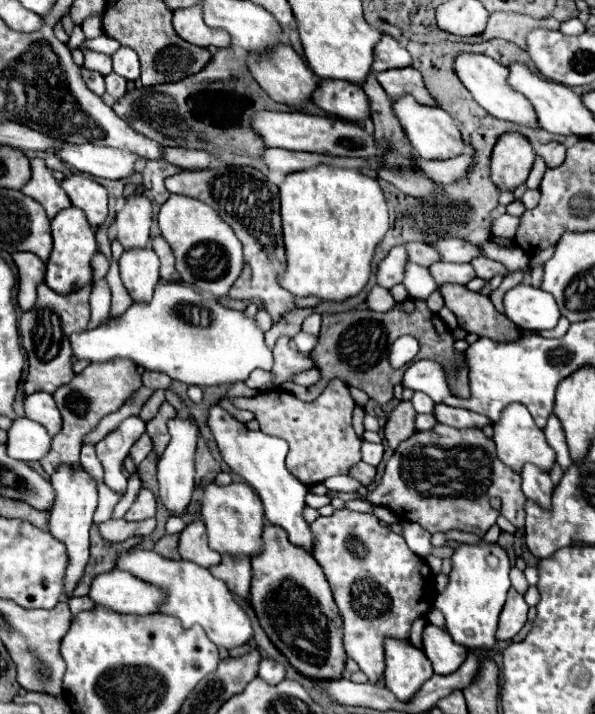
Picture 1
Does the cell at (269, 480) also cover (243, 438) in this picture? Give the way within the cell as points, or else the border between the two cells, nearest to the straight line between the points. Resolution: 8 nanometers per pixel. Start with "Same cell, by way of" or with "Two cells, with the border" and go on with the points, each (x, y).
Same cell, by way of (260, 459)

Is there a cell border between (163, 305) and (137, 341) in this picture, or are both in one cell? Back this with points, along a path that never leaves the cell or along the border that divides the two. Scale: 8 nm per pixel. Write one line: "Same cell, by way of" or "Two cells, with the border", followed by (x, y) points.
Same cell, by way of (155, 323)

